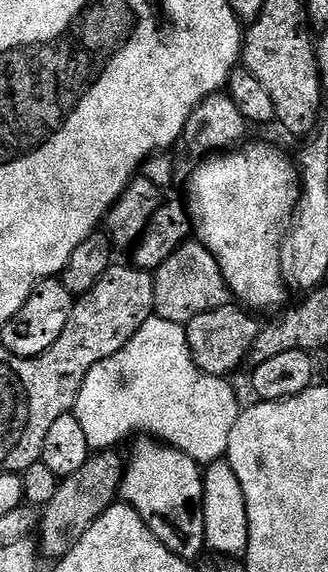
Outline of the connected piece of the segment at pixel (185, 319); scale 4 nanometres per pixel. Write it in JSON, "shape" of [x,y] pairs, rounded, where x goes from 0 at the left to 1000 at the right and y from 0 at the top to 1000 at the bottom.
{"shape":[[[607,423],[561,427],[494,465],[473,470],[470,488],[470,545],[506,563],[570,570],[604,549],[628,542],[665,542],[665,535],[698,530],[695,495],[640,437]]]}

